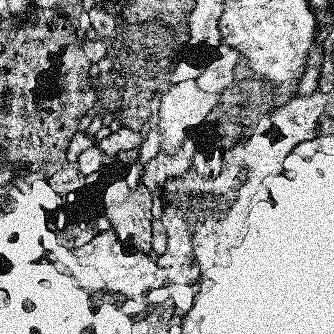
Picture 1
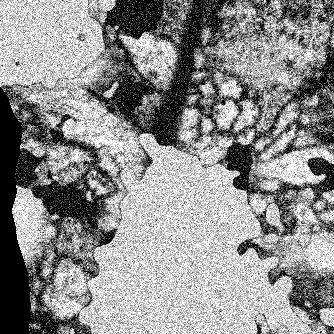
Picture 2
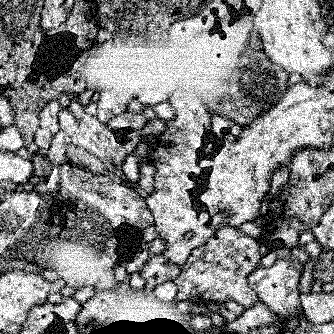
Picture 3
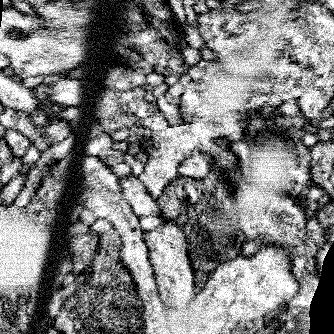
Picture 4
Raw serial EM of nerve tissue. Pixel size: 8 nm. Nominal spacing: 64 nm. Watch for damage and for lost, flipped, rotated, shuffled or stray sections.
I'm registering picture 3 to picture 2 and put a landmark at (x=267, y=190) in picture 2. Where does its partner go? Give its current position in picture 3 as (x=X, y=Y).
(x=10, y=190)

